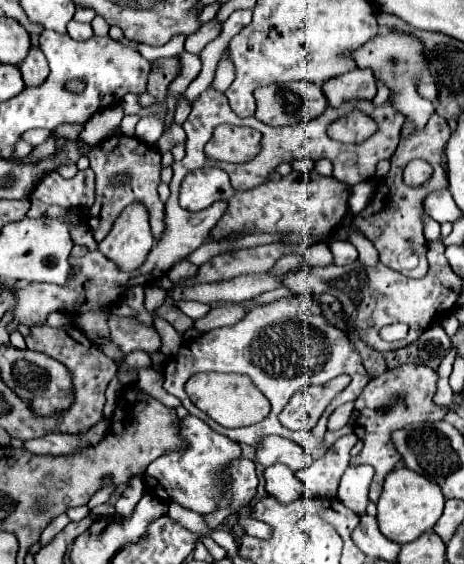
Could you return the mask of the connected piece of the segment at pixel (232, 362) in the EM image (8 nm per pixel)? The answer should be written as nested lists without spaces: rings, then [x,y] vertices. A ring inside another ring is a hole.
[[[287,297],[287,299],[279,299],[269,305],[261,305],[261,307],[247,311],[247,315],[231,327],[213,329],[213,331],[199,335],[197,339],[185,341],[183,347],[179,349],[179,353],[173,359],[169,359],[163,367],[163,377],[165,377],[163,389],[167,393],[175,395],[191,415],[197,415],[213,431],[229,437],[235,443],[253,445],[253,441],[257,441],[257,437],[281,435],[281,437],[287,437],[287,439],[293,439],[295,443],[299,443],[305,449],[305,453],[313,461],[317,461],[327,451],[327,447],[323,445],[323,435],[317,435],[321,431],[317,431],[317,427],[307,433],[289,431],[277,421],[277,415],[281,413],[281,409],[287,405],[287,401],[291,399],[291,395],[297,389],[301,389],[305,385],[327,383],[333,377],[343,375],[343,373],[351,377],[349,391],[351,391],[351,401],[355,401],[359,397],[359,393],[363,391],[363,387],[369,383],[369,373],[361,365],[361,357],[355,351],[349,335],[341,329],[335,329],[323,317],[317,301]],[[203,371],[205,373],[215,371],[215,373],[249,375],[253,379],[255,387],[271,401],[271,413],[261,423],[249,425],[249,427],[225,429],[225,427],[217,425],[211,417],[207,417],[207,413],[197,409],[185,393],[187,379],[191,375],[203,373]]]

